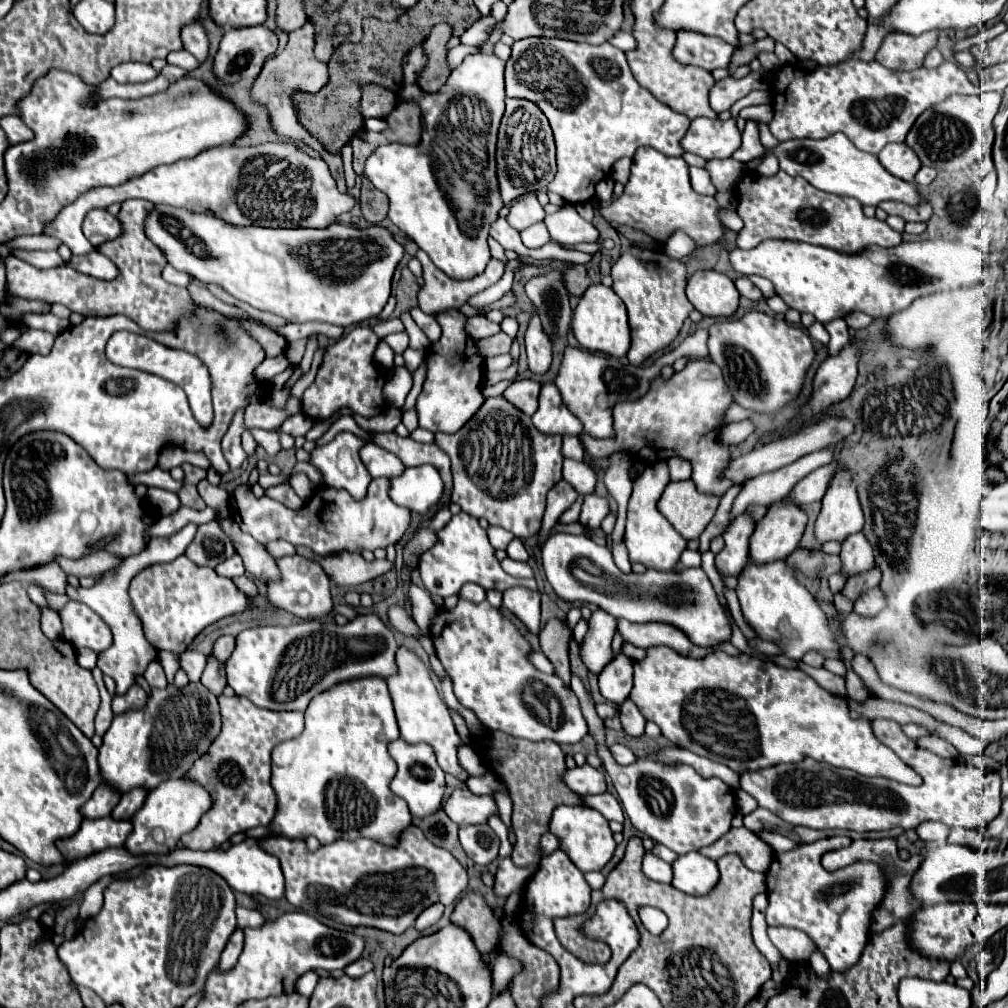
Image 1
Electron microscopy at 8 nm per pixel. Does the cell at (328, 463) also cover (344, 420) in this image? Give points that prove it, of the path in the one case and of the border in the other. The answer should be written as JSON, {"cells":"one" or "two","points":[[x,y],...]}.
{"cells":"two","points":[[317,447],[327,445],[339,433],[344,431],[350,431],[359,437],[368,438]]}

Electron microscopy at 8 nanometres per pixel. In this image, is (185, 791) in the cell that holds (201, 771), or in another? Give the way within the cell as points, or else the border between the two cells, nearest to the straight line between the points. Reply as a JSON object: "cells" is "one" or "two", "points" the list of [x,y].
{"cells":"two","points":[[180,845],[180,838],[197,827],[202,816],[210,810],[212,805],[211,796],[201,785],[196,781],[192,782],[183,778]]}

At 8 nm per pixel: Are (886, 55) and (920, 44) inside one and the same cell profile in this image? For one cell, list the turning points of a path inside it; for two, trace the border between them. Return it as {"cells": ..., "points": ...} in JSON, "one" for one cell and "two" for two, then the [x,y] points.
{"cells":"one","points":[[903,51]]}

